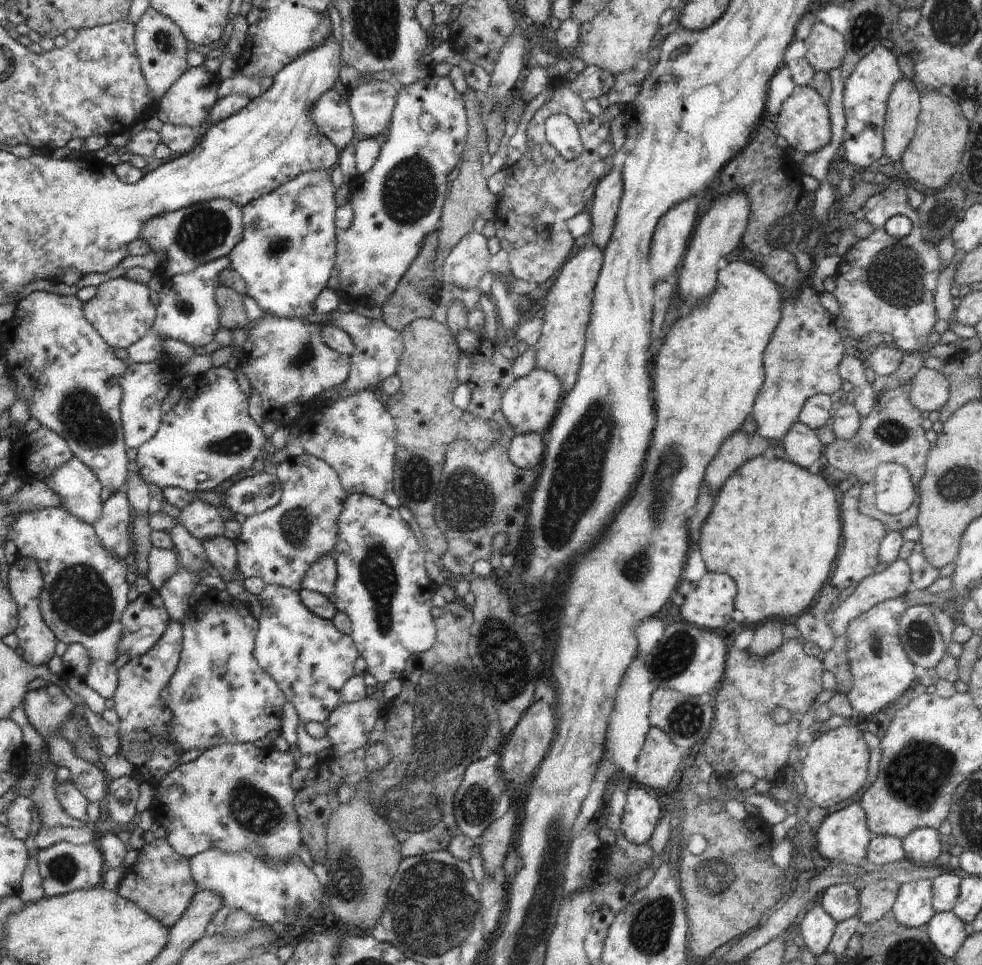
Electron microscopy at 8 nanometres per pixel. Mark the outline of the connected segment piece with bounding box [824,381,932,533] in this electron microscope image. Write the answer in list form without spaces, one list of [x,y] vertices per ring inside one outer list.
[[[902,383],[892,391],[879,393],[874,401],[872,412],[862,419],[859,431],[849,441],[834,440],[825,445],[827,464],[836,470],[854,474],[857,478],[861,496],[859,511],[867,517],[879,520],[887,532],[901,533],[910,524],[916,524],[916,510],[905,510],[897,515],[887,515],[877,509],[875,503],[874,475],[876,467],[882,463],[896,463],[909,470],[914,488],[918,492],[918,483],[926,472],[925,464],[932,443],[924,436],[922,411],[909,401],[911,383]]]

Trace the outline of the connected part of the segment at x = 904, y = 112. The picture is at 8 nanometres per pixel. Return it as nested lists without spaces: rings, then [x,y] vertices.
[[[904,75],[893,87],[887,102],[883,128],[885,156],[898,162],[916,132],[920,112],[920,94]]]

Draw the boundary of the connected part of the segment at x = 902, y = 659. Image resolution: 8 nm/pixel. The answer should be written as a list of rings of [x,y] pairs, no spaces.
[[[903,596],[888,599],[875,604],[869,611],[857,616],[848,624],[846,638],[853,685],[849,690],[845,690],[844,693],[851,702],[851,705],[864,716],[876,714],[886,707],[891,706],[892,703],[900,701],[902,693],[918,681],[916,672],[914,672],[916,665],[906,656],[904,649],[901,647],[898,632],[899,616],[908,607],[903,600]]]

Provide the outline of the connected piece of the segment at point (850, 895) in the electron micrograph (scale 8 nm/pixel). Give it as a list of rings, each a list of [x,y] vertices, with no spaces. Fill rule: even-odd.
[[[851,883],[829,886],[821,895],[821,907],[837,924],[857,916],[859,892]]]

